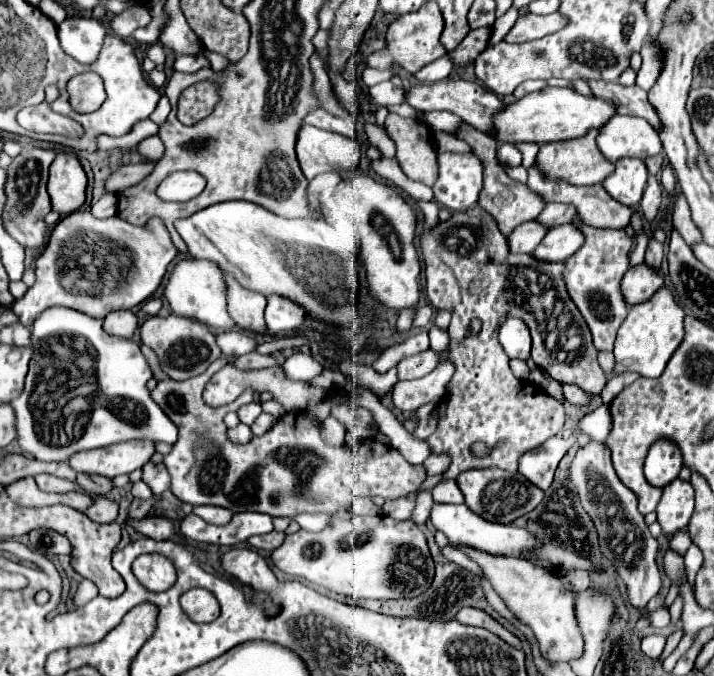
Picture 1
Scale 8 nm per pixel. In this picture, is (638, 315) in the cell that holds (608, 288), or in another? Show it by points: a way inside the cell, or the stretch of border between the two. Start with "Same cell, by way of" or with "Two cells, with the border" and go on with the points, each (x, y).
Two cells, with the border (613, 351), (617, 332), (619, 331), (621, 324), (623, 324), (624, 319), (627, 317), (628, 307)

